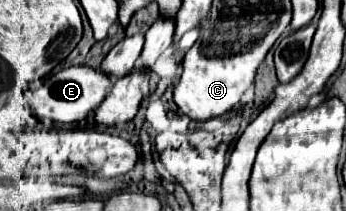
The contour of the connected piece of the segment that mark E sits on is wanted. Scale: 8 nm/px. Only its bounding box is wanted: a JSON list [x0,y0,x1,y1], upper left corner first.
[32,67,112,123]

